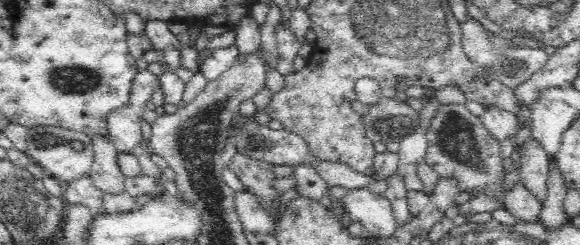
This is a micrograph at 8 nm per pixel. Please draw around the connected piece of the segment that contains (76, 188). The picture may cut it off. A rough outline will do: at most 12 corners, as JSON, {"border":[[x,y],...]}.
{"border":[[90,177],[64,184],[66,206],[103,214],[103,195]]}

